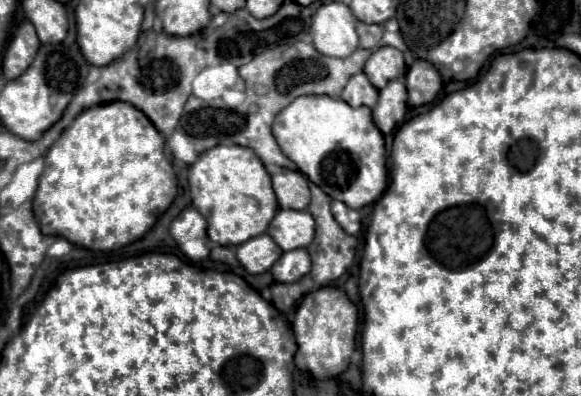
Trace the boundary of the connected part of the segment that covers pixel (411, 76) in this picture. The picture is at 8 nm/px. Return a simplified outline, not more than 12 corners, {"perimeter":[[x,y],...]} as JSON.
{"perimeter":[[427,60],[407,72],[411,106],[437,98],[441,76]]}

